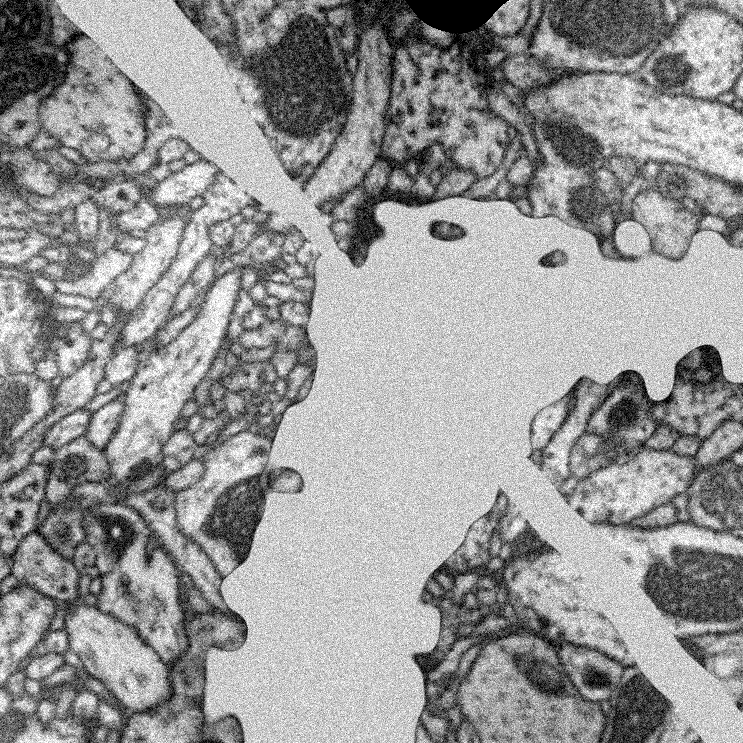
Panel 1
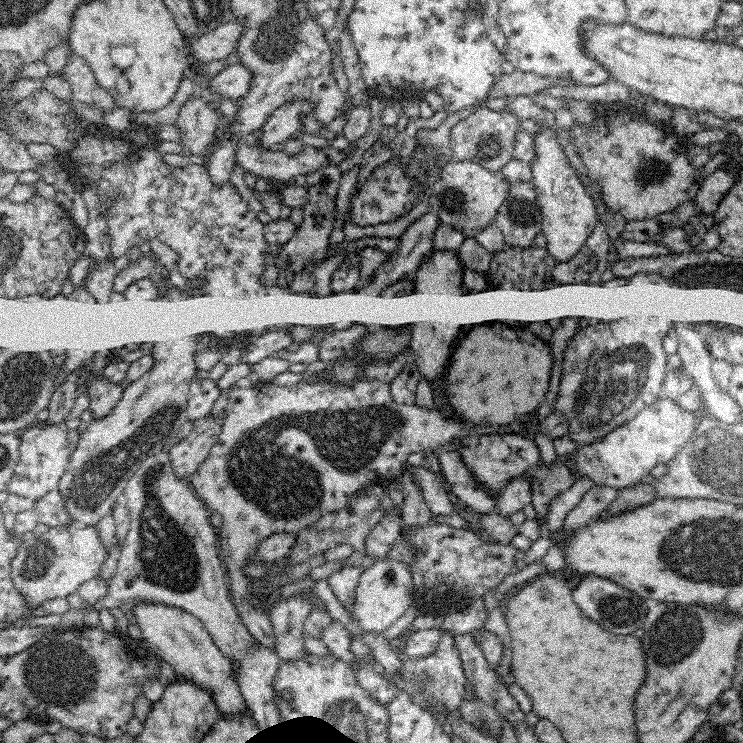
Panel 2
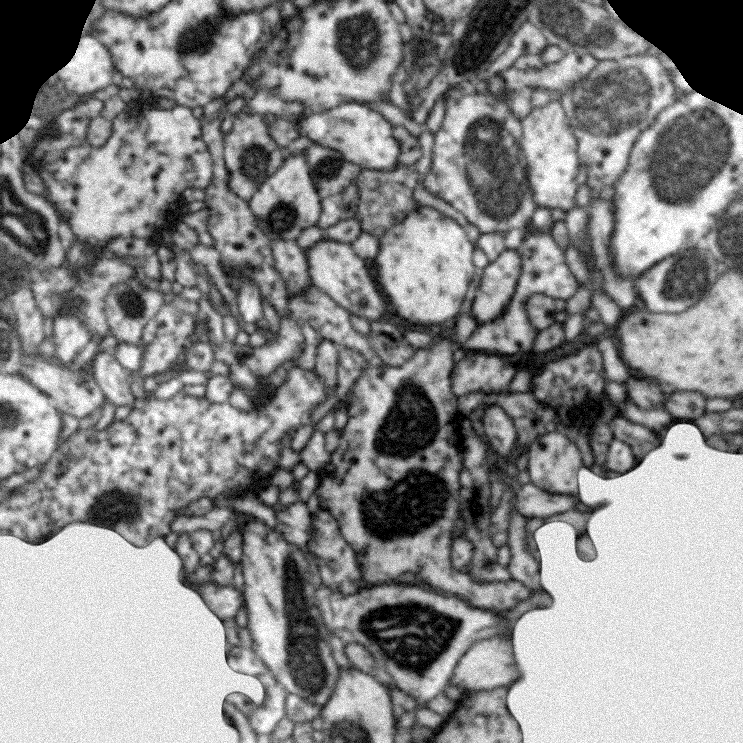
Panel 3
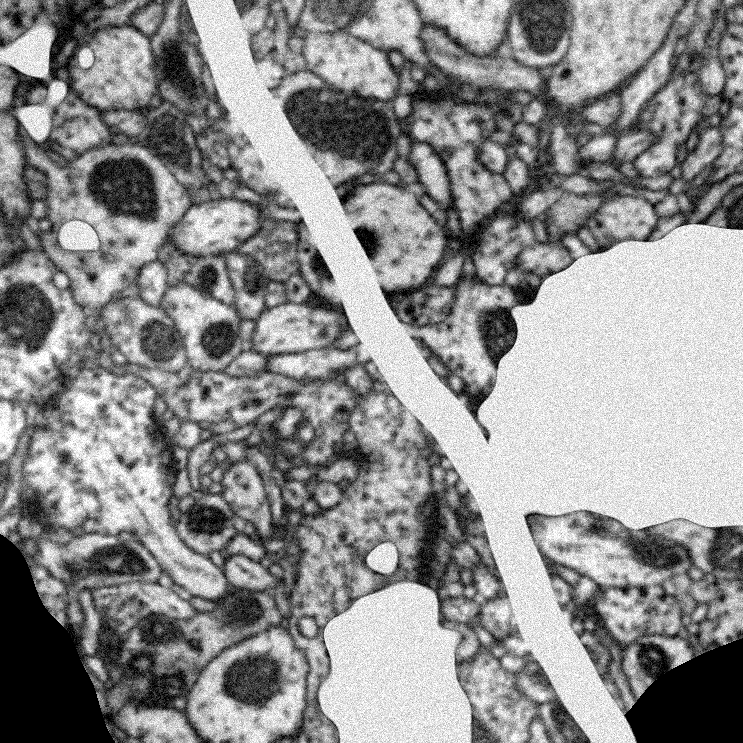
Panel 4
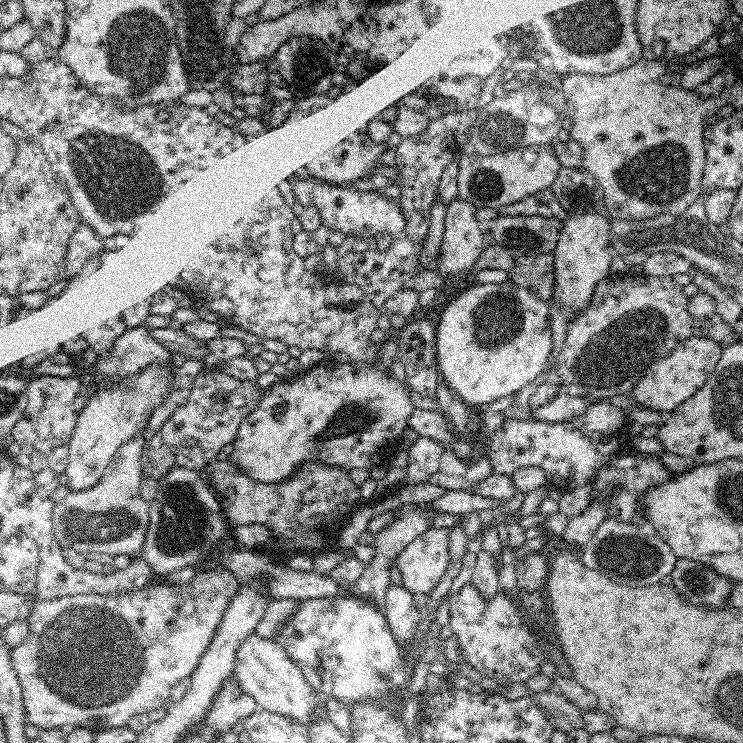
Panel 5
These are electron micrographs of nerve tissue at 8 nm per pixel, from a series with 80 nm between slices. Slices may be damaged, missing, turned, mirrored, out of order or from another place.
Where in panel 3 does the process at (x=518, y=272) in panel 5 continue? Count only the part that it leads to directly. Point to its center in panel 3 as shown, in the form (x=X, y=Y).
(x=387, y=198)

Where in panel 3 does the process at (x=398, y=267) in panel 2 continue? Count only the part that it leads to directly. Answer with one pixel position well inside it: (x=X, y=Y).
(x=289, y=255)

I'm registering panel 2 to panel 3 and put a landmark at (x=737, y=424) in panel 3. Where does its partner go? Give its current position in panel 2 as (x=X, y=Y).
(x=515, y=726)

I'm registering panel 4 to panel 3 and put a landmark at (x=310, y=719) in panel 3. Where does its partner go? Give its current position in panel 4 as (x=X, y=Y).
(x=693, y=577)

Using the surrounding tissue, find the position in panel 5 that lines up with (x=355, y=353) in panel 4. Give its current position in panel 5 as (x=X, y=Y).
(x=412, y=308)

